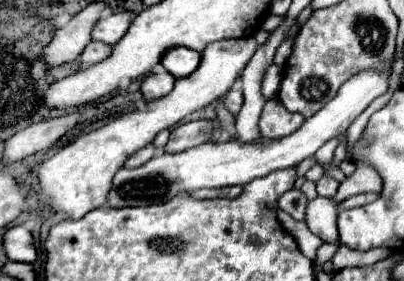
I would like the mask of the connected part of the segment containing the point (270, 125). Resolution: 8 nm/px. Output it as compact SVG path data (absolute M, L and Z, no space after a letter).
M270 98L266 100L262 114L260 114L260 134L264 138L282 138L288 132L292 134L294 130L298 130L302 126L304 118L300 114L288 112L282 102L278 98Z

